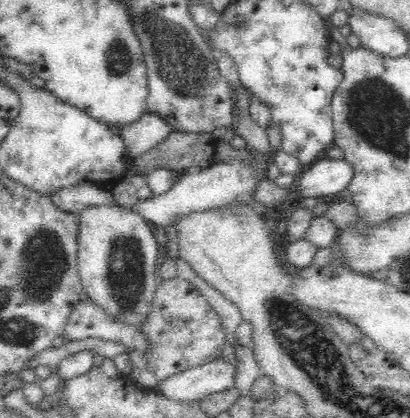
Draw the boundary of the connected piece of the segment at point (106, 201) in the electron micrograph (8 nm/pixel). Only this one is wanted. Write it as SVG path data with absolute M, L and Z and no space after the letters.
M78 183L77 186L61 189L48 197L57 208L76 214L85 208L107 206L114 201L110 191L97 188L91 183Z

